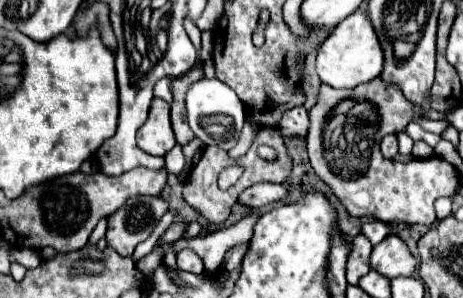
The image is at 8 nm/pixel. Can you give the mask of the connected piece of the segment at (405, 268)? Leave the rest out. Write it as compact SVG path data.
M390 234L374 246L370 266L384 278L392 280L398 276L412 276L412 272L416 270L416 258L398 236Z

